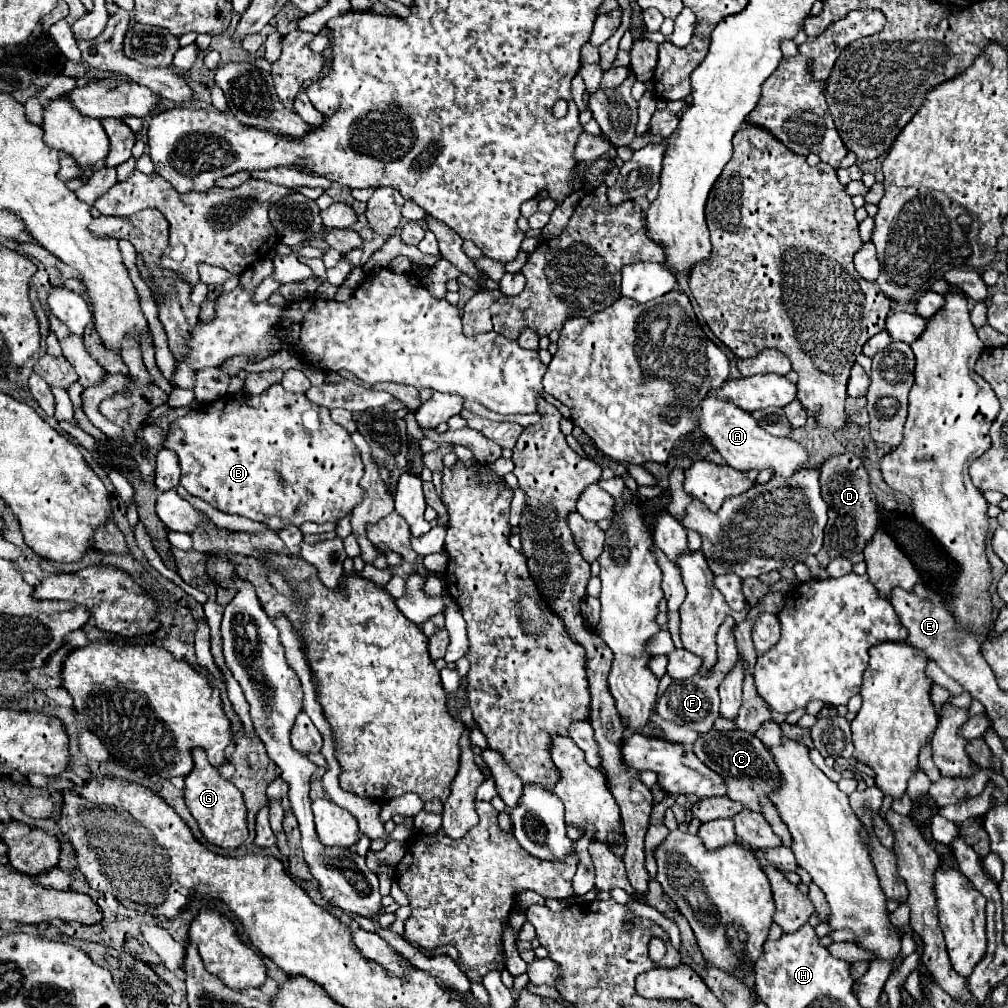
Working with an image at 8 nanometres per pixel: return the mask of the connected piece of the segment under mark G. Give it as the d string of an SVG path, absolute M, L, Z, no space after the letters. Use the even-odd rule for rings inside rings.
M196 748L192 752L194 758L194 770L186 776L186 806L192 812L192 816L196 818L202 834L208 838L210 844L216 844L220 848L238 848L246 836L246 804L242 798L242 792L230 782L224 780L218 770L208 762L206 752Z

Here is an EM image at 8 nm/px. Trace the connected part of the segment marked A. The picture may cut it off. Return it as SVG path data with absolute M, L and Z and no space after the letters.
M704 396L700 400L700 404L692 408L692 414L698 418L698 426L700 426L702 434L710 440L714 450L720 452L720 456L728 462L728 466L732 466L736 470L772 468L774 474L788 478L798 468L808 466L808 454L798 442L794 442L790 438L776 438L776 436L768 434L764 428L760 428L756 424L756 420L748 412L742 412L742 408L736 408L730 402L718 400L714 396Z

